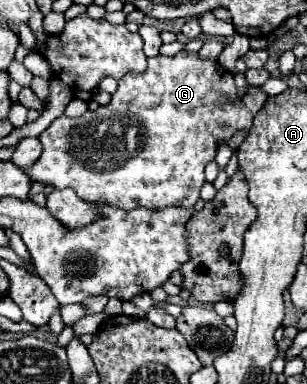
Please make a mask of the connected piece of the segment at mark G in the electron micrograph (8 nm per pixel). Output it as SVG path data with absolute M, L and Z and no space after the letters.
M180 51L178 55L174 57L164 57L164 55L158 55L158 57L150 57L148 59L148 69L146 71L128 71L120 81L118 81L118 89L114 91L112 95L112 101L104 107L98 107L96 111L86 111L82 117L76 117L76 119L70 119L66 115L58 117L42 135L40 135L40 141L44 145L44 151L40 155L40 159L32 165L32 169L26 169L28 175L32 175L34 181L40 181L44 185L54 185L56 189L74 189L76 195L84 201L96 201L96 199L104 199L106 203L112 203L112 205L118 205L120 209L134 209L134 207L168 207L168 205L174 205L174 207L188 207L188 209L194 209L194 203L200 199L200 189L202 185L206 183L204 179L204 167L206 163L214 161L216 157L216 149L220 143L228 143L234 133L238 131L248 131L252 127L252 121L256 117L256 113L264 107L268 95L262 87L252 87L252 85L246 85L244 89L238 89L236 83L234 83L234 77L228 69L224 69L220 63L212 63L212 61L204 61L200 59L198 53L192 53L192 51Z

